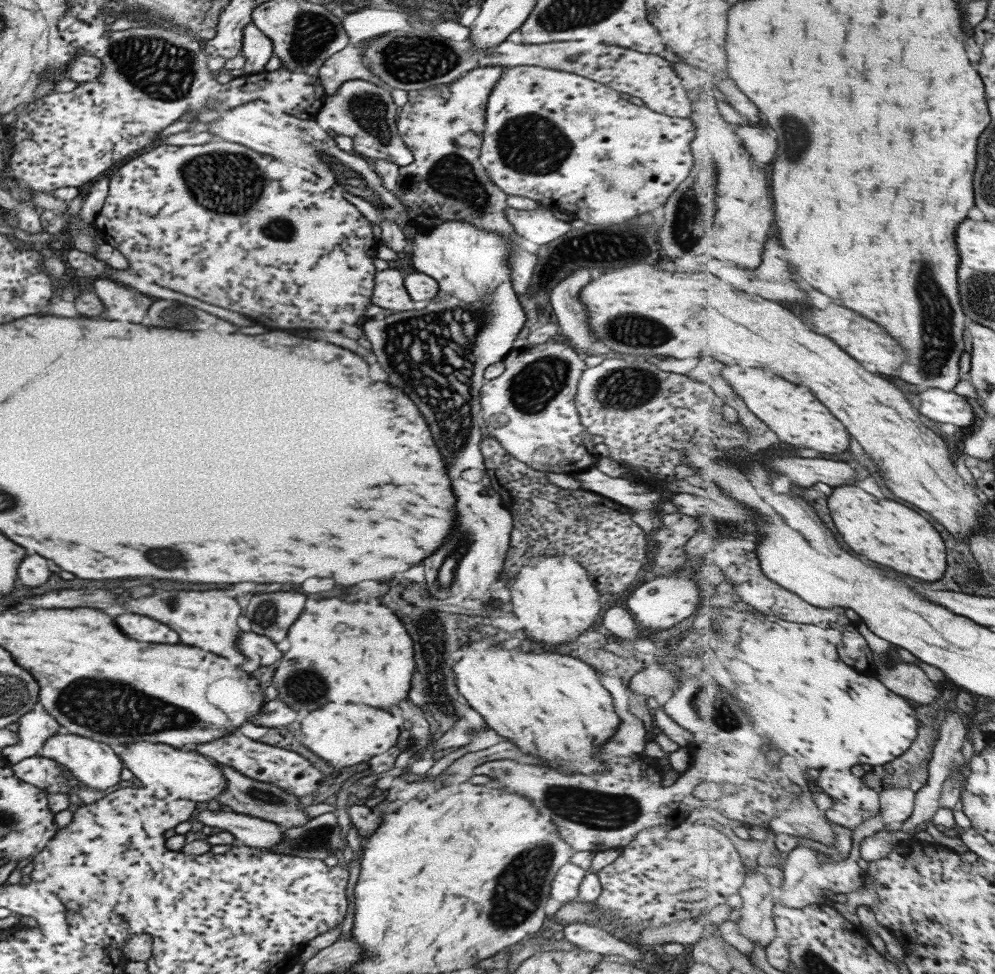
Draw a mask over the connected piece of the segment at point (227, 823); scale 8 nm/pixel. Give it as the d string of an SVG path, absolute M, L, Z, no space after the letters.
M206 809L189 819L196 826L222 828L233 834L240 844L252 848L268 848L283 839L283 827L260 818L238 814L237 812L212 811Z

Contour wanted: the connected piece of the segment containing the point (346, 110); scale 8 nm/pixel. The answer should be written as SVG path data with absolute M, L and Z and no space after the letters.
M347 80L338 87L333 95L324 98L322 108L317 112L317 124L332 130L334 135L348 136L353 139L358 155L369 161L389 161L393 167L408 166L413 155L400 139L397 128L399 108L392 101L390 91L366 80Z

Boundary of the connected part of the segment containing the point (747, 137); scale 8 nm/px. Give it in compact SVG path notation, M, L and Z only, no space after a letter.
M736 126L736 132L740 134L740 138L746 142L748 150L754 154L754 158L758 162L766 162L772 164L776 160L780 142L776 136L772 136L768 130L764 128L756 128L756 126Z

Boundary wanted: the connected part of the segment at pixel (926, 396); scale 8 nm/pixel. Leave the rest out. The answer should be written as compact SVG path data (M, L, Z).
M943 388L922 391L922 412L936 422L950 422L958 427L976 427L979 420L974 414L974 406L967 396L950 392Z

